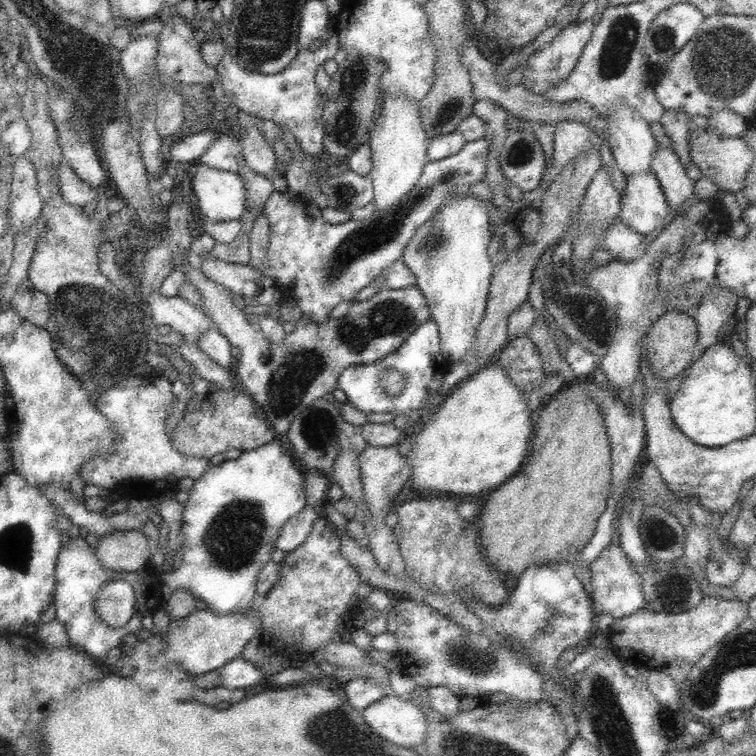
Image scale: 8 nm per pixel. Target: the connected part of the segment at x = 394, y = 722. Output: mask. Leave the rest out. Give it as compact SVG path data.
M388 694L362 713L372 731L396 746L412 748L424 743L428 719L414 696Z

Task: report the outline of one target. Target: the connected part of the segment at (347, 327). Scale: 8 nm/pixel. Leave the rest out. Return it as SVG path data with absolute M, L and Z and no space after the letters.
M186 259L182 261L184 268L185 280L193 284L202 296L204 305L203 310L214 321L215 328L225 336L231 346L236 350L237 362L235 364L235 376L238 385L244 392L250 395L258 405L262 406L262 410L266 412L266 416L272 421L274 430L281 434L286 434L290 423L300 414L306 407L314 403L314 400L322 398L328 392L332 393L337 389L338 379L342 371L346 367L357 364L372 364L383 356L394 352L414 331L419 324L426 322L431 318L427 301L424 294L416 284L406 286L404 288L396 288L392 290L386 286L382 286L372 298L363 302L352 302L352 307L345 316L332 319L328 316L322 324L312 322L310 318L302 316L296 322L294 330L286 335L281 343L268 341L261 331L259 321L251 324L246 319L245 312L238 310L234 306L231 292L222 286L216 280L210 280L201 269L194 269L189 265Z

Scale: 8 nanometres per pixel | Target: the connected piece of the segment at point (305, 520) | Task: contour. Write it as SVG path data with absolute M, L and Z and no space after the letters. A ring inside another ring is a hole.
M306 505L301 512L298 512L297 516L292 516L282 526L281 532L276 538L277 548L285 554L298 548L311 534L318 516L320 515L314 511L314 507Z

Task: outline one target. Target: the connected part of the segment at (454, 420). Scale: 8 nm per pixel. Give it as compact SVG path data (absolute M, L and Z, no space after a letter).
M485 366L477 374L452 388L439 410L418 433L410 453L407 454L412 469L412 484L418 490L432 490L442 494L478 494L506 482L514 476L528 452L534 434L535 415L528 409L528 401L512 379L498 366Z

